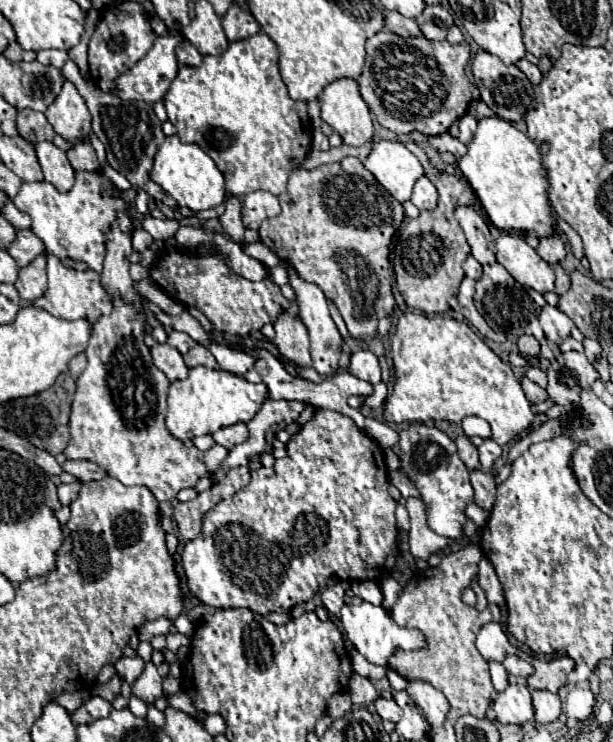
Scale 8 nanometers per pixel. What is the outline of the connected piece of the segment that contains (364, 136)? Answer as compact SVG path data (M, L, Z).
M336 80L320 94L322 120L342 136L348 146L362 146L374 134L372 116L354 80Z

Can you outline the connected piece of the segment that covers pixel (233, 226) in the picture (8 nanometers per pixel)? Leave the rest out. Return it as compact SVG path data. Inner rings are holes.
M228 196L228 198L226 198L226 210L224 210L224 214L218 216L218 220L220 220L224 232L226 232L234 242L244 244L244 230L246 230L246 228L244 228L242 218L240 218L240 208L242 208L240 198Z

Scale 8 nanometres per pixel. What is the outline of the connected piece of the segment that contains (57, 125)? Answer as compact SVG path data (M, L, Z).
M64 80L60 94L44 112L54 132L66 140L80 142L90 134L90 112L70 80Z

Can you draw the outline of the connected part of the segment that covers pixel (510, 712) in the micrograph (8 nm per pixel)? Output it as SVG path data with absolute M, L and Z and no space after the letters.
M510 684L504 692L494 696L492 708L498 714L498 720L502 724L518 724L530 722L534 718L534 706L530 698L528 686L522 684Z

